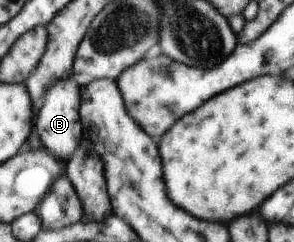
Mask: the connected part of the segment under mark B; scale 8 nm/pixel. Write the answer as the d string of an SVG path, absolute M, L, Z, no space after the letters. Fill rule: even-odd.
M71 78L58 82L57 85L51 85L46 94L46 100L43 101L43 110L39 110L39 122L35 122L39 128L37 134L43 138L43 146L50 151L55 158L67 160L71 154L78 152L82 145L84 137L84 128L82 127L81 117L81 99L82 89L78 83ZM81 142L81 144L79 144Z

